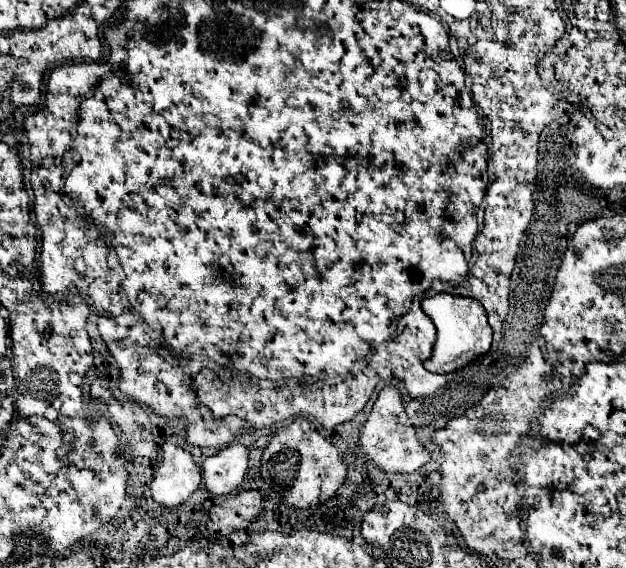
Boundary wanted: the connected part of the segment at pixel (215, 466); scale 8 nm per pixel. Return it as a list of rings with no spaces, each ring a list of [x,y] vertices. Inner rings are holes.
[[[232,443],[202,463],[202,479],[210,493],[224,495],[236,491],[248,469],[248,447]]]

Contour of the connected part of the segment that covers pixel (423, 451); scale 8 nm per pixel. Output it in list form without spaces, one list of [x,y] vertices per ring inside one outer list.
[[[386,385],[384,389],[380,389],[372,413],[368,415],[368,421],[360,431],[360,445],[372,463],[390,473],[414,473],[430,461],[430,451],[418,441],[416,427],[410,423],[402,393],[396,385]]]

